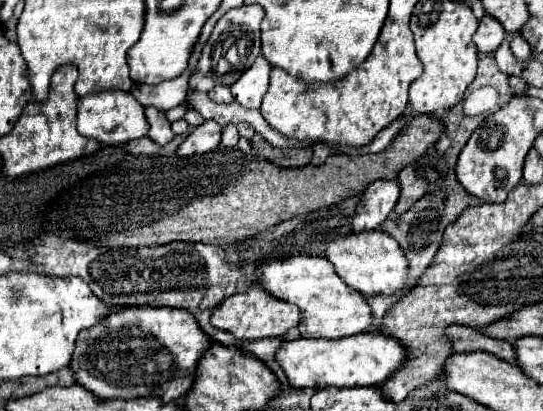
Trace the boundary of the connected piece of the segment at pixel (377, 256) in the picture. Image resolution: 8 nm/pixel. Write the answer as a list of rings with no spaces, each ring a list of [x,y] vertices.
[[[374,229],[360,235],[346,235],[328,243],[326,249],[328,261],[334,265],[336,273],[356,291],[366,297],[374,295],[400,295],[406,291],[406,281],[410,273],[410,265],[406,261],[406,253],[398,245],[394,237],[388,233]]]

